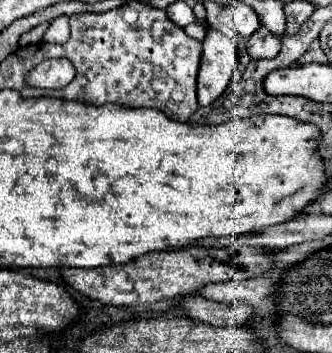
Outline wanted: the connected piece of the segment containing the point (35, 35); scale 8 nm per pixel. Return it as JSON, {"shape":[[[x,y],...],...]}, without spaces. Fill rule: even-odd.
{"shape":[[[43,23],[43,25],[37,25],[35,29],[23,33],[21,39],[19,39],[19,47],[27,47],[27,45],[37,45],[37,43],[41,43],[41,37],[43,37],[43,33],[45,33],[47,27],[49,27],[49,23]]]}

